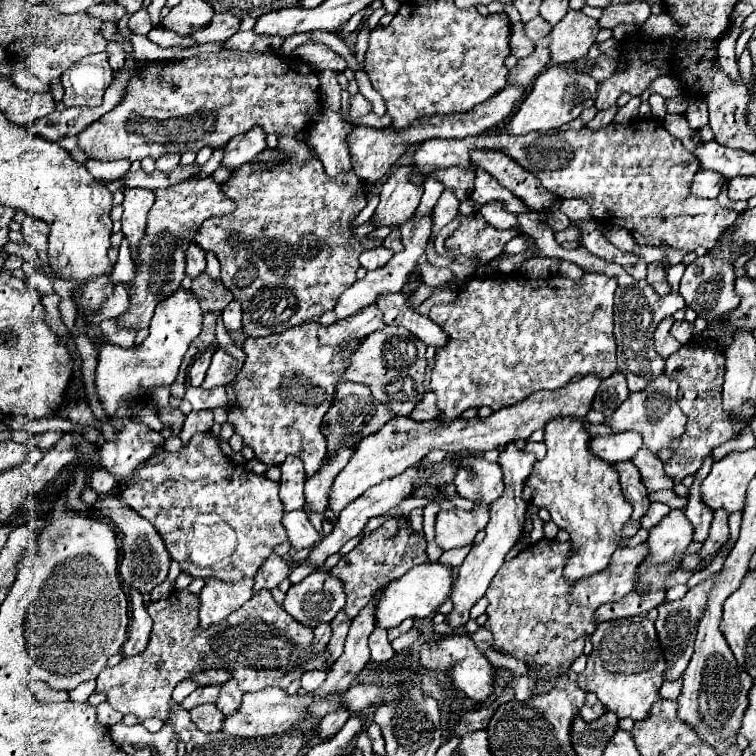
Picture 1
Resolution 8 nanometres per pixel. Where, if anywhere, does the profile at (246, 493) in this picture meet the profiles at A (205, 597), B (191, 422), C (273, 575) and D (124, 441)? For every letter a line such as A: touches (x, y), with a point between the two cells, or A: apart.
A: touches (229, 582)
B: touches (196, 434)
C: touches (262, 564)
D: touches (135, 472)

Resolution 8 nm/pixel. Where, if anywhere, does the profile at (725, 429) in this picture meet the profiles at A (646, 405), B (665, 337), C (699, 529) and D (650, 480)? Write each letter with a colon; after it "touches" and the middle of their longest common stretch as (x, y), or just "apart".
A: touches (678, 403)
B: touches (675, 352)
C: touches (701, 464)
D: touches (667, 475)

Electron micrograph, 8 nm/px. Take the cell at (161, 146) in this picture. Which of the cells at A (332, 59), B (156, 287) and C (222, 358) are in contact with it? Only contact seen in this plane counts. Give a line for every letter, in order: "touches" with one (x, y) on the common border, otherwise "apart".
A: touches (305, 62)
B: apart
C: apart

